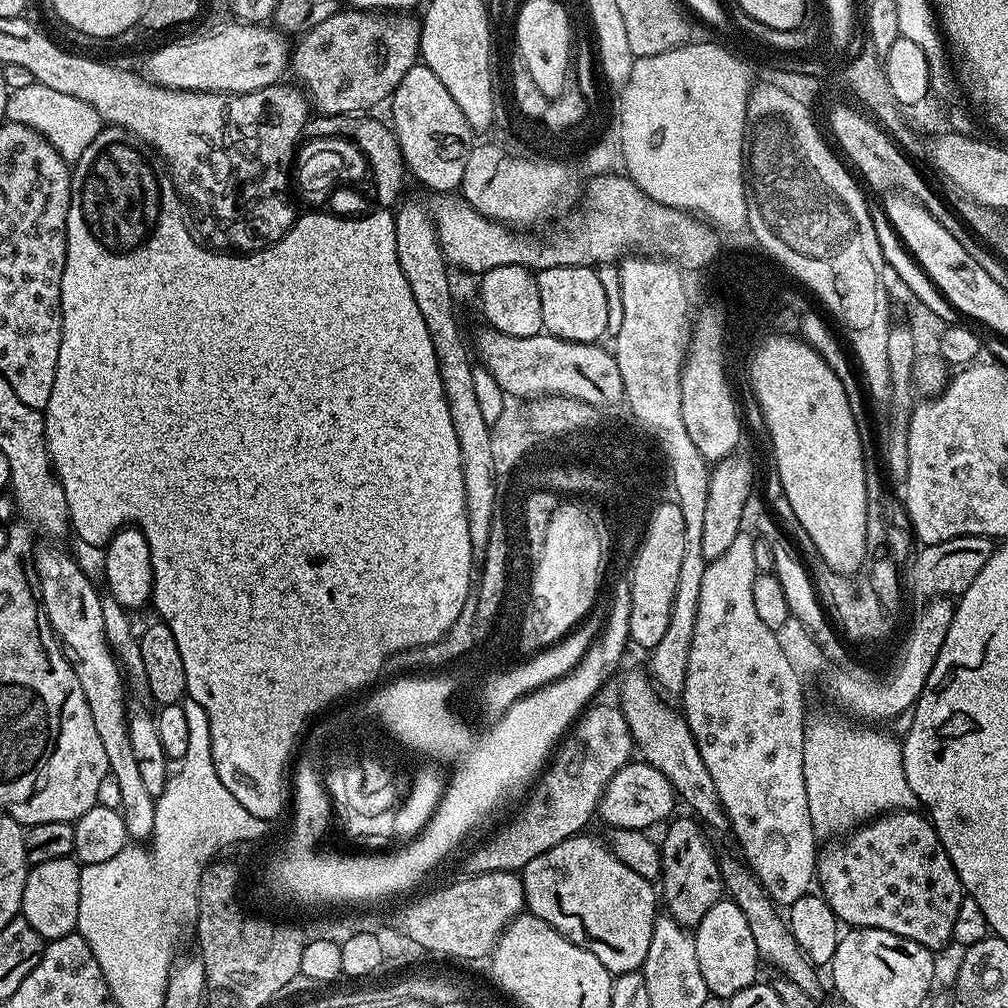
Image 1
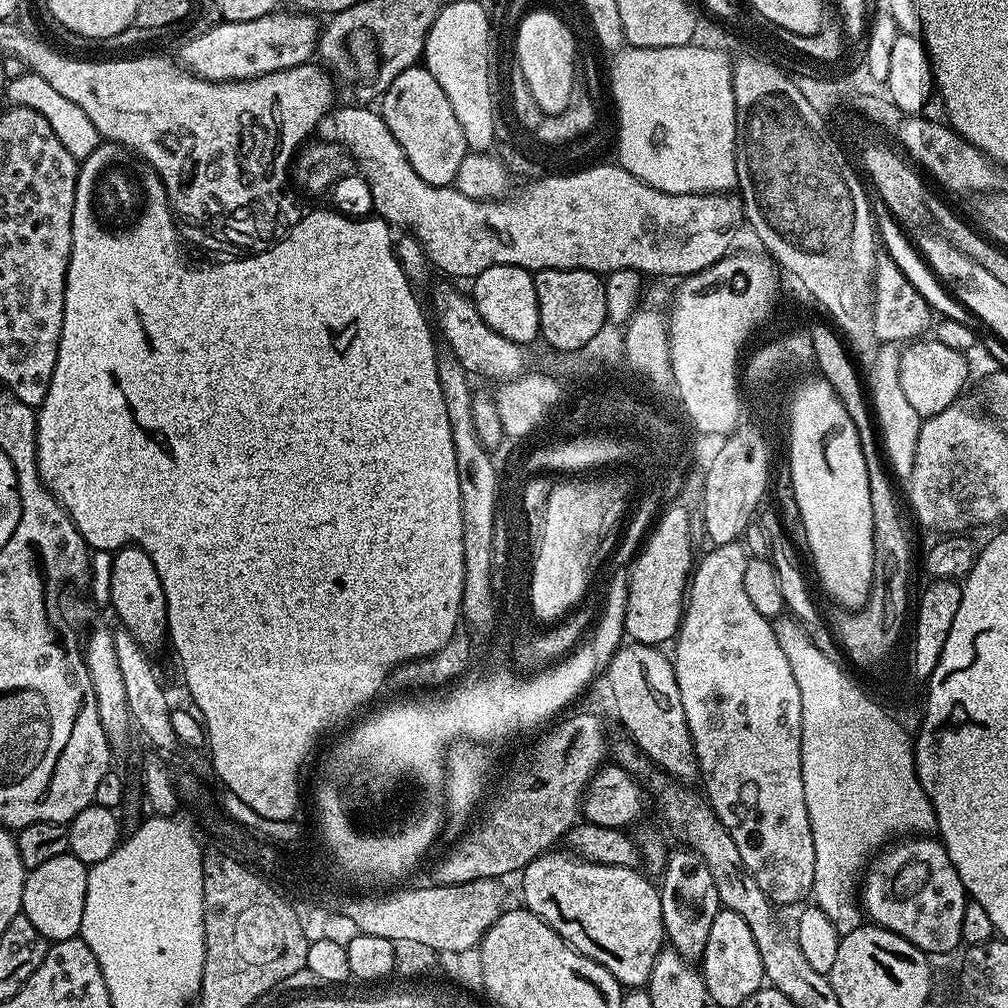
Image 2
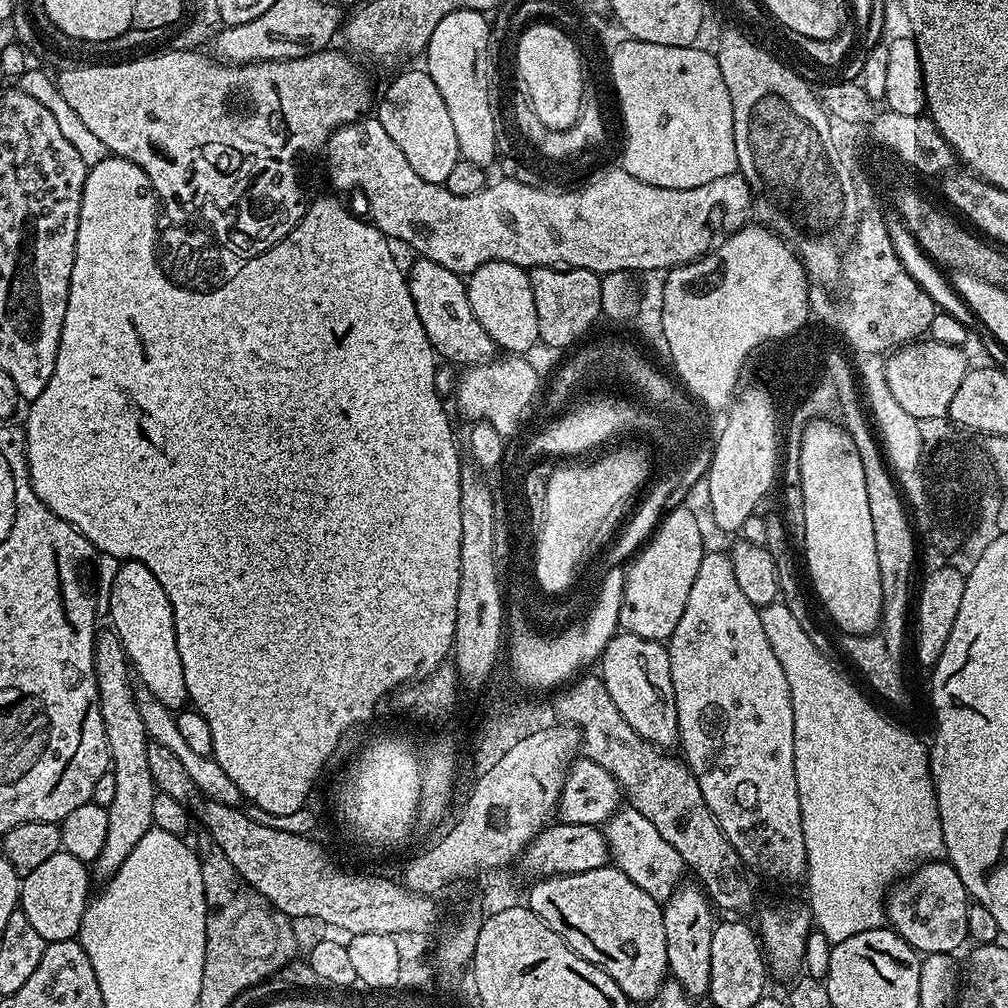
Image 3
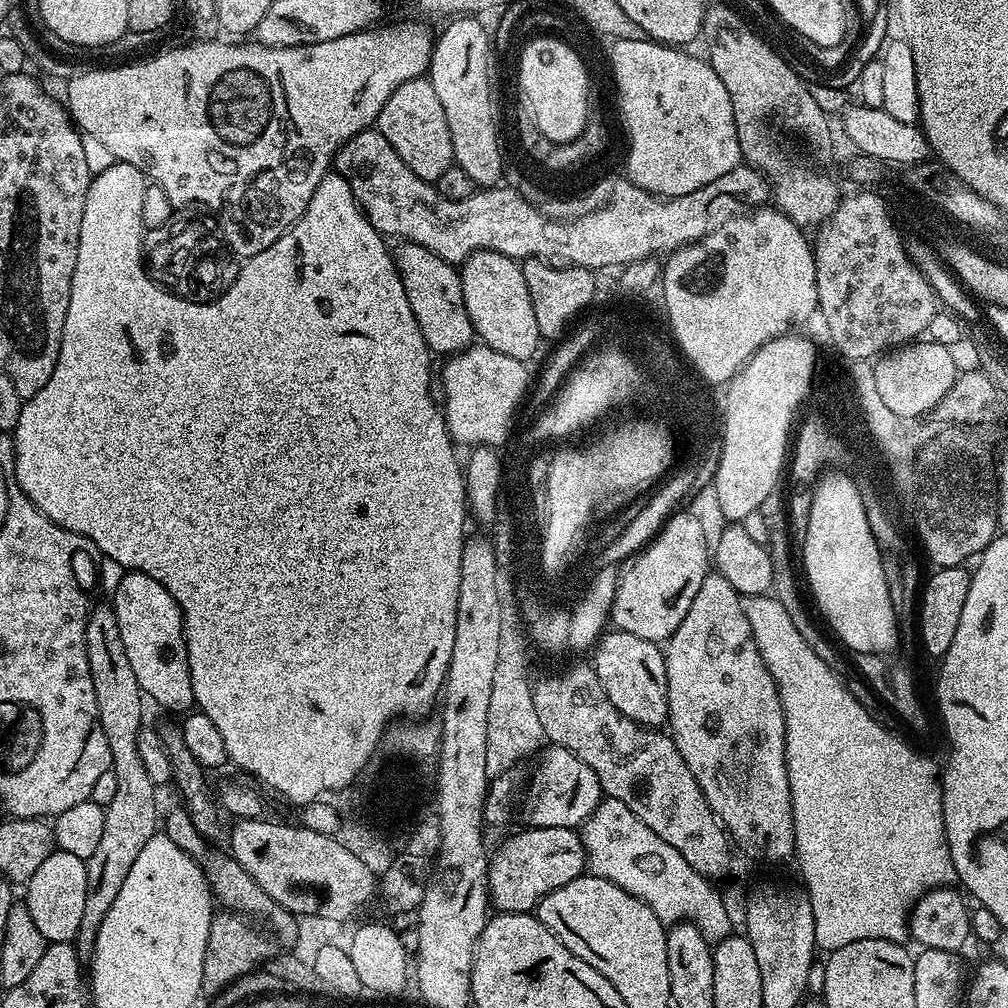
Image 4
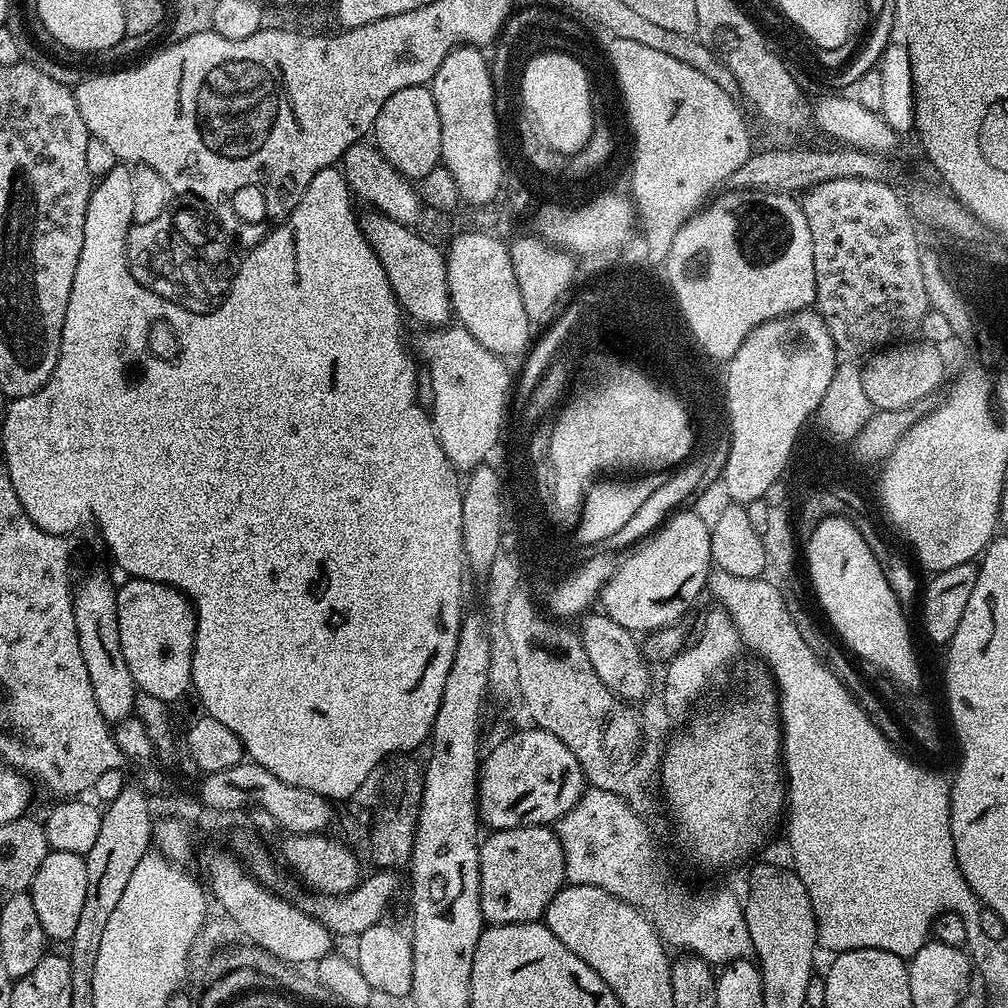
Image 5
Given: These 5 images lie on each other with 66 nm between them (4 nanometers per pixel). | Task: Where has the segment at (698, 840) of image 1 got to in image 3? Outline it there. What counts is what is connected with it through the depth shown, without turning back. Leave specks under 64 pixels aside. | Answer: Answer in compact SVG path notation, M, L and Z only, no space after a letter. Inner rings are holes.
M695 883L684 884L673 891L663 905L666 926L666 958L671 979L680 983L690 998L708 996L710 986L710 942L712 941L713 905L707 895Z

